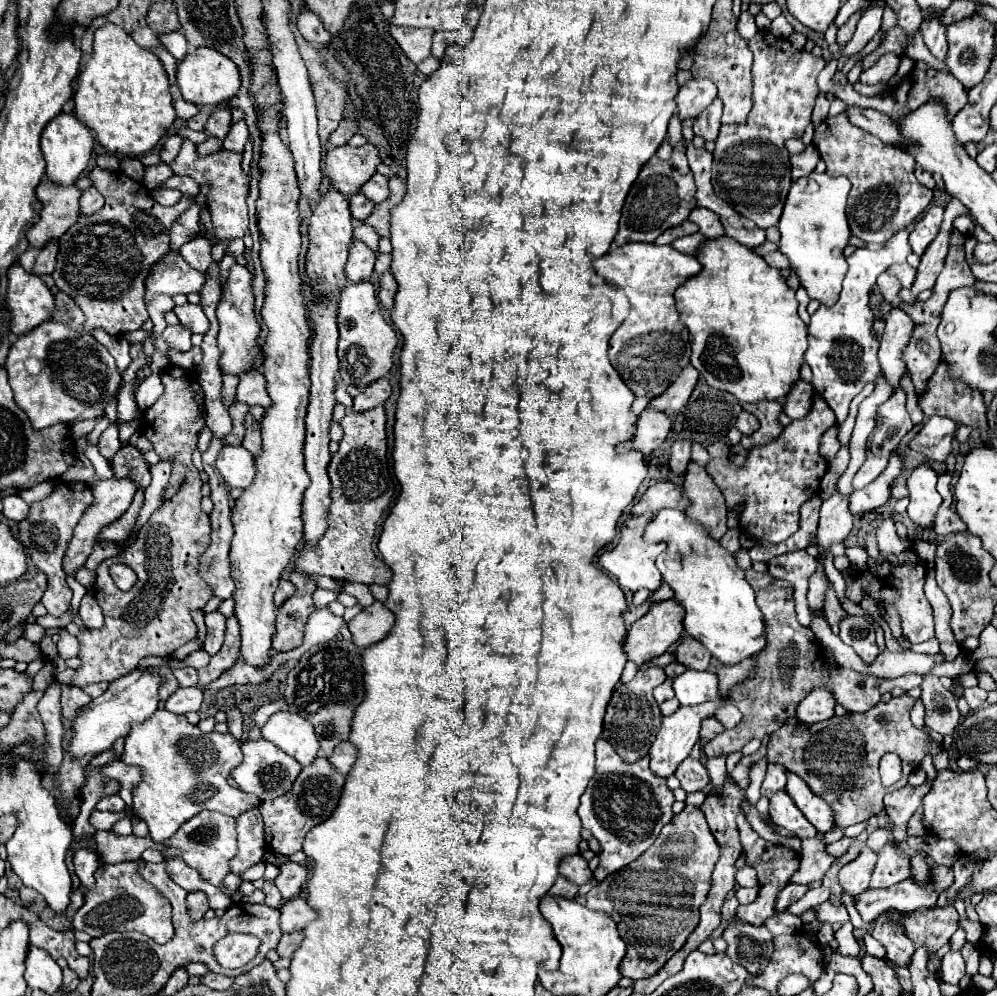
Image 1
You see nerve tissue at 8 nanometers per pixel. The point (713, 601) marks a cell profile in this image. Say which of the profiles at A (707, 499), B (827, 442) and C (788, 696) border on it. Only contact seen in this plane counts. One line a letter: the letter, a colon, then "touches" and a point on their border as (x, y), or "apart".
A: touches (700, 527)
B: apart
C: touches (761, 613)

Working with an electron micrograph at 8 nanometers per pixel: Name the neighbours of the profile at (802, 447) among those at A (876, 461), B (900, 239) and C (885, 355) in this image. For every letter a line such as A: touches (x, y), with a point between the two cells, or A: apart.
A: apart
B: touches (828, 406)
C: apart

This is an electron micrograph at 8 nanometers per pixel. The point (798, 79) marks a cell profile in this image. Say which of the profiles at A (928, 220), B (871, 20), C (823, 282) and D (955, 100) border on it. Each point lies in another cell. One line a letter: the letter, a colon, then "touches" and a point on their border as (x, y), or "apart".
A: apart
B: apart
C: touches (784, 203)
D: touches (817, 78)

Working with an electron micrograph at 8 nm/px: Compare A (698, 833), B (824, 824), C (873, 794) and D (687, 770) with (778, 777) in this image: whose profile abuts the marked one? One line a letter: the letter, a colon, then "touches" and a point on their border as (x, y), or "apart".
A: apart
B: touches (786, 779)
C: touches (779, 762)
D: apart

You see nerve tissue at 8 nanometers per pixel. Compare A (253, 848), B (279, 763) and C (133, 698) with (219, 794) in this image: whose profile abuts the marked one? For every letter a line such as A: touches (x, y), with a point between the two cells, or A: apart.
A: touches (245, 810)
B: touches (241, 760)
C: touches (140, 722)

